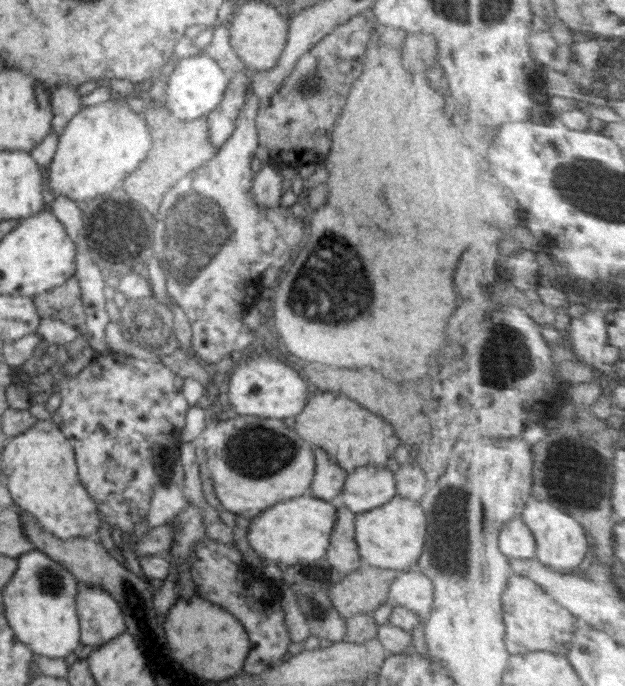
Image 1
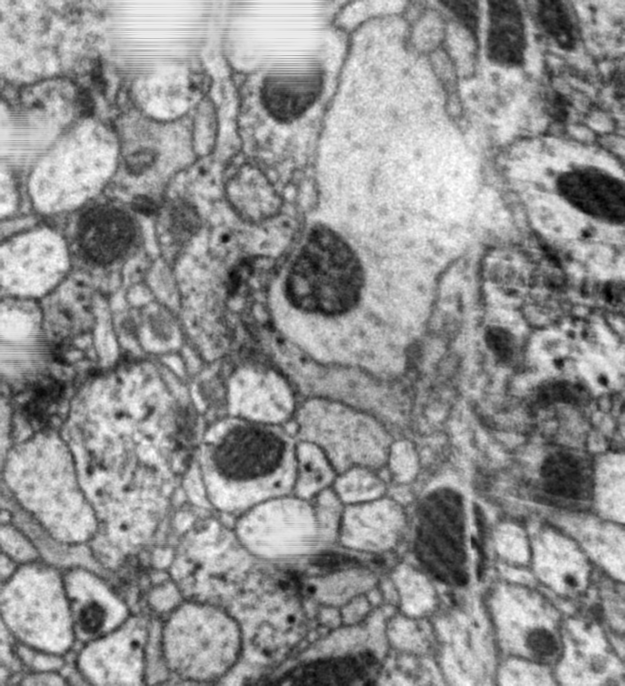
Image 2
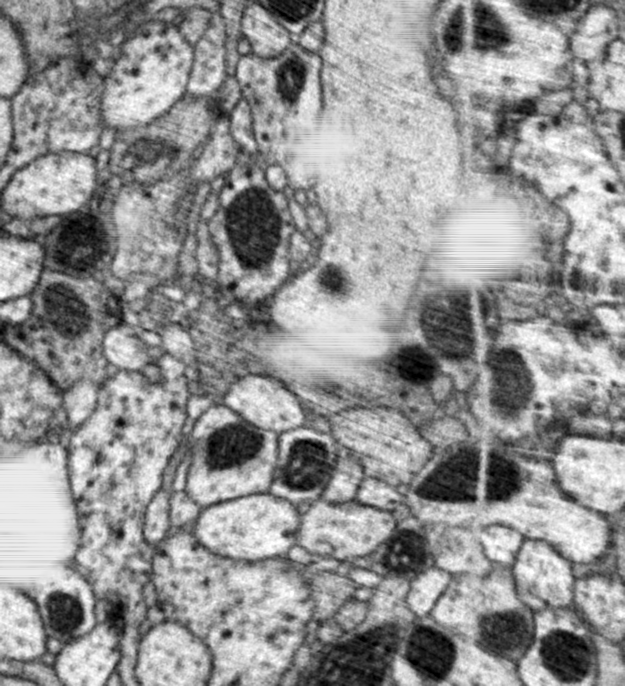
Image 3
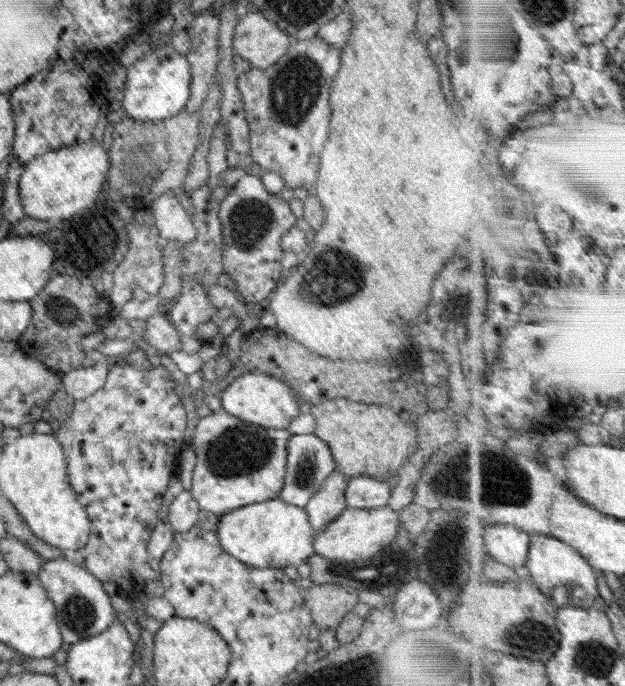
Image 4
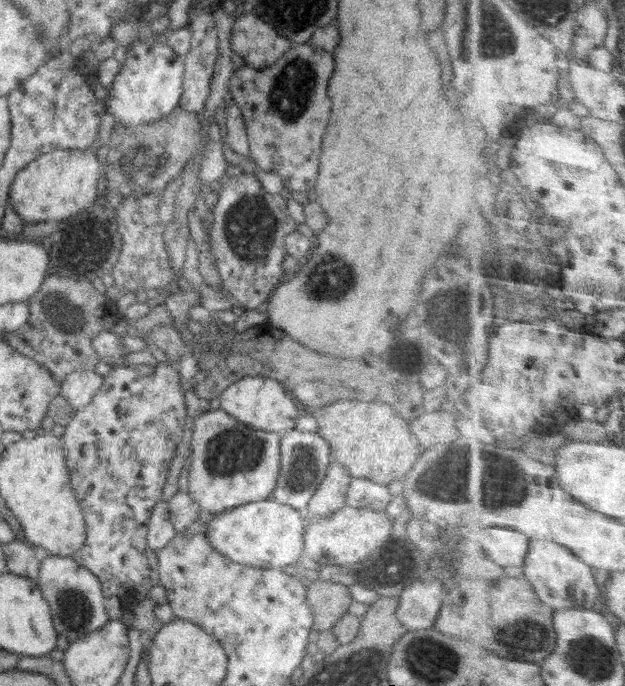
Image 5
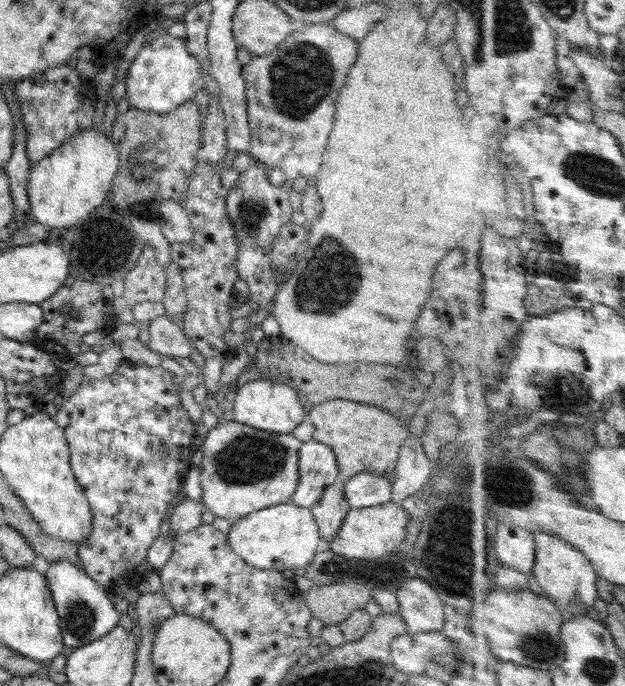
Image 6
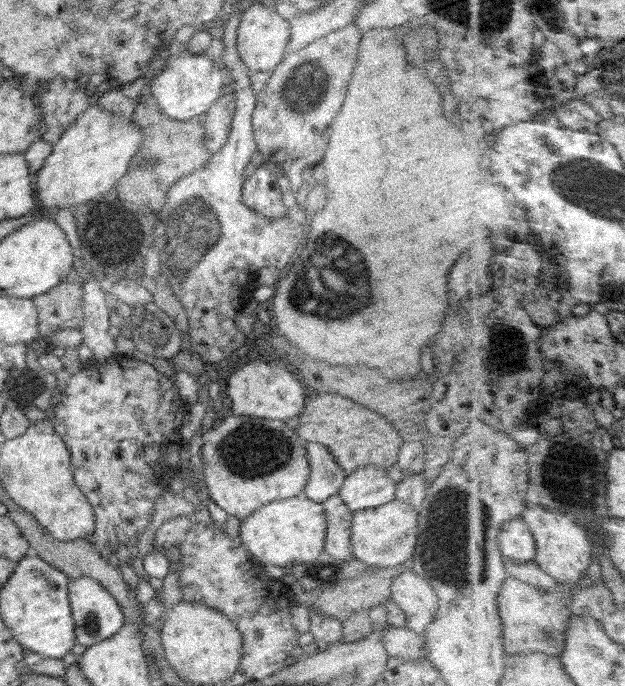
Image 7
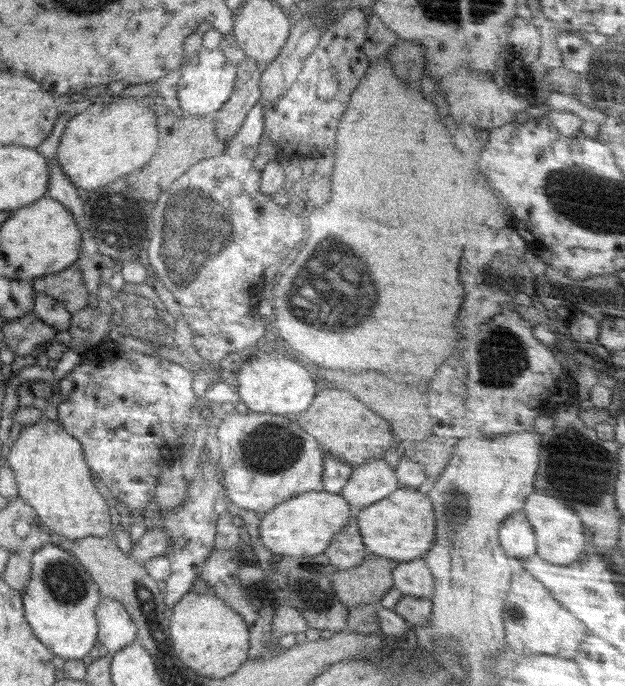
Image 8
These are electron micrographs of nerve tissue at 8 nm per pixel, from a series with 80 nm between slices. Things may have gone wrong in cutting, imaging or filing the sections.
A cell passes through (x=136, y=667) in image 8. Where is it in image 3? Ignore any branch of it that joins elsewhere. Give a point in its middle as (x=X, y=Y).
(x=86, y=665)

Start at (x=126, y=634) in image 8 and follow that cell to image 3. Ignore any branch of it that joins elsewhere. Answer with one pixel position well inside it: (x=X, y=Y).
(x=64, y=599)

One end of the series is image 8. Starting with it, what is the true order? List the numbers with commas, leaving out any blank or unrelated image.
8, 1, 7, 2, 6, 4, 5, 3

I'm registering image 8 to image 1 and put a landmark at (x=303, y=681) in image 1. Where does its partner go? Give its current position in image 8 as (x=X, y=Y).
(x=300, y=674)

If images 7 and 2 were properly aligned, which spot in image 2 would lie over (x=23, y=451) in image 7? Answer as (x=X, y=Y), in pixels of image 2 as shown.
(x=31, y=455)

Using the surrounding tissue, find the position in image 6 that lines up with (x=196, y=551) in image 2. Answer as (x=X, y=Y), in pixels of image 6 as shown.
(x=192, y=556)

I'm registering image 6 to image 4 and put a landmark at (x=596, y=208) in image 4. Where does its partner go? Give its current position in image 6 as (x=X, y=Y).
(x=602, y=197)

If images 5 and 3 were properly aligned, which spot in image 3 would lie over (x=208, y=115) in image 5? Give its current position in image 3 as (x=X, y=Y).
(x=219, y=103)

